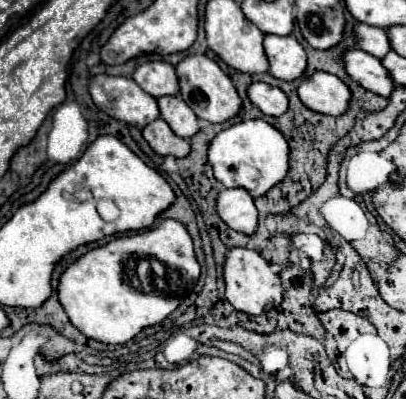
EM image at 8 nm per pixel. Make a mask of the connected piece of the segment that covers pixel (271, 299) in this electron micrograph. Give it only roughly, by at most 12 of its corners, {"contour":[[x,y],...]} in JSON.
{"contour":[[252,249],[226,253],[230,305],[248,315],[278,309],[280,277]]}

